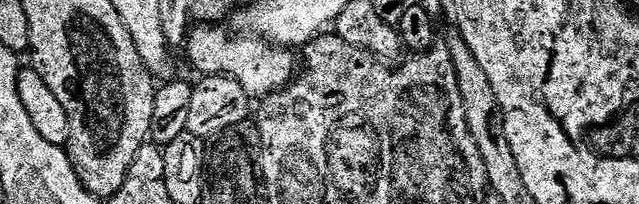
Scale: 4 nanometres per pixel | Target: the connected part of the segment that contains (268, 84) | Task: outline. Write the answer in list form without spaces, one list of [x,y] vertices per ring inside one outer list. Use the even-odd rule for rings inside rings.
[[[196,25],[189,30],[186,36],[186,48],[188,47],[188,59],[192,62],[192,67],[196,71],[201,71],[201,76],[209,75],[225,75],[234,81],[238,81],[238,85],[242,85],[242,89],[246,89],[249,97],[267,97],[273,95],[276,91],[281,91],[283,87],[288,86],[298,74],[298,59],[296,59],[291,50],[287,47],[273,45],[266,39],[259,37],[236,37],[240,39],[231,39],[224,32],[225,28],[220,25]]]

